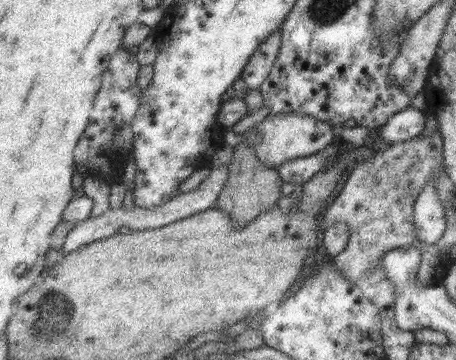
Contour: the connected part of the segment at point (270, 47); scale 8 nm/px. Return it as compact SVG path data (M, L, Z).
M274 29L250 55L240 78L249 89L257 89L266 79L280 46L280 29Z

